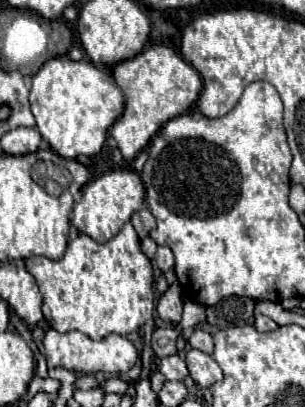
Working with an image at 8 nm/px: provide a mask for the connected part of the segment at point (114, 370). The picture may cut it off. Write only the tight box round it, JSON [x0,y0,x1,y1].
[44,329,138,375]

